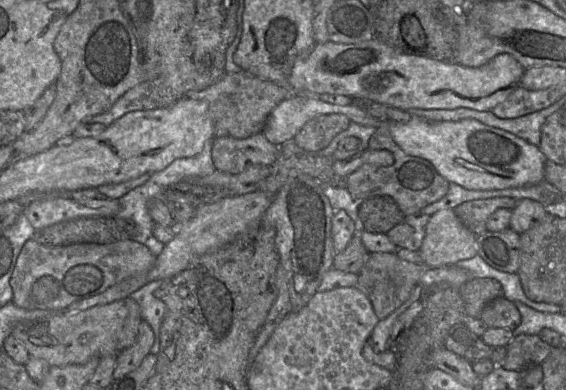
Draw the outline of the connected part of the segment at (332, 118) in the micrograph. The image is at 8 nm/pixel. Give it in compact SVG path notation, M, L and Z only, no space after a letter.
M322 114L305 123L293 140L305 151L319 153L337 134L346 130L350 122L344 114Z

